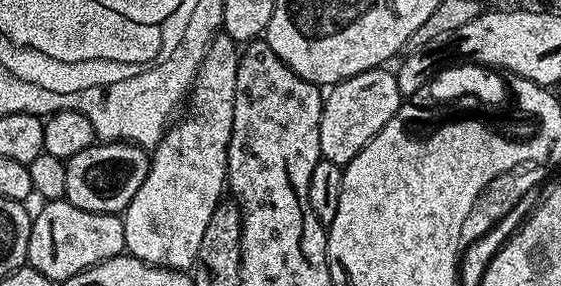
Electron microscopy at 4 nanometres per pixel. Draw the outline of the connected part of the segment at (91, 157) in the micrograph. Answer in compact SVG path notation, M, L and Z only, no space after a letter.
M95 142L87 150L79 150L79 154L66 163L64 199L83 210L124 213L139 186L143 186L143 178L147 178L150 159L150 153L138 144Z

